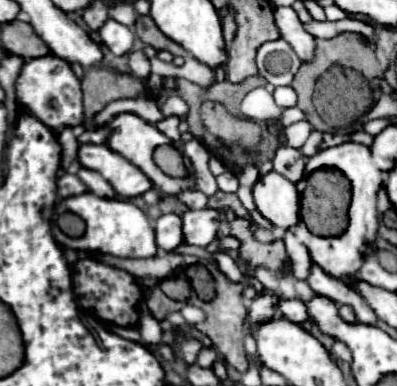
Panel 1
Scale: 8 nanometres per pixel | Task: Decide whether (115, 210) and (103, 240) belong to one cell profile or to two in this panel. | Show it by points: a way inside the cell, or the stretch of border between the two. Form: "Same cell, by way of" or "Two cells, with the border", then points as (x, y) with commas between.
Same cell, by way of (110, 225)

